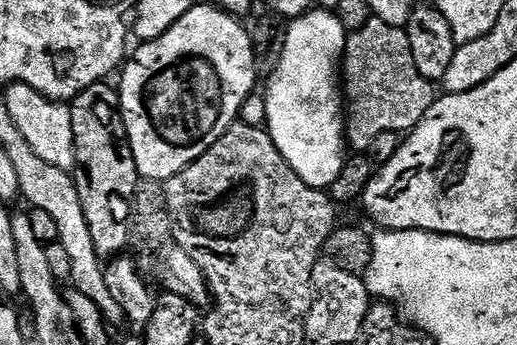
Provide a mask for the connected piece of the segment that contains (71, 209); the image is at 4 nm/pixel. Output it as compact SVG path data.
M37 165L30 171L34 179L26 179L22 183L22 189L31 199L35 208L46 210L55 219L58 226L57 234L64 245L64 249L70 258L70 279L75 283L77 294L86 295L93 299L99 307L109 309L116 303L112 294L111 284L108 282L107 272L102 269L102 263L98 260L99 248L94 242L94 233L90 229L90 220L86 218L84 195L78 192L74 184L74 175L68 171L61 171L58 167L49 165Z

